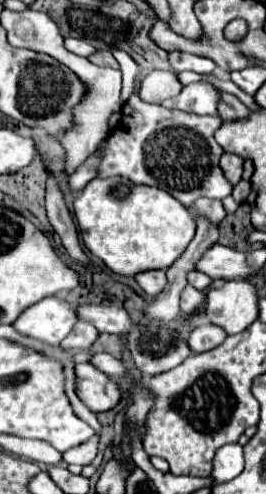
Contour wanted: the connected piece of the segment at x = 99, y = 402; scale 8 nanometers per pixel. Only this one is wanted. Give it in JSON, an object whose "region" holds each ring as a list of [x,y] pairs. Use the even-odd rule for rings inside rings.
{"region":[[[76,364],[76,392],[94,412],[106,412],[120,404],[118,384],[92,364]]]}

